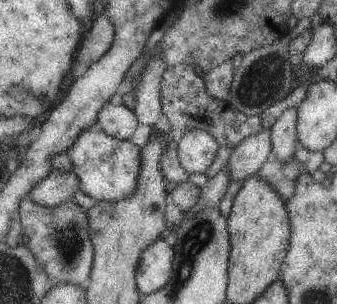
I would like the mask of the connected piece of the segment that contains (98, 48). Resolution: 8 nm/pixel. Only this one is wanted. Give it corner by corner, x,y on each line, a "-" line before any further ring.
98,16
94,22
86,22
86,24
90,30
82,38
82,44
78,46
72,64
80,64
84,68
90,68
90,64
100,60
106,54
106,50
112,46
114,26
110,24
108,16

